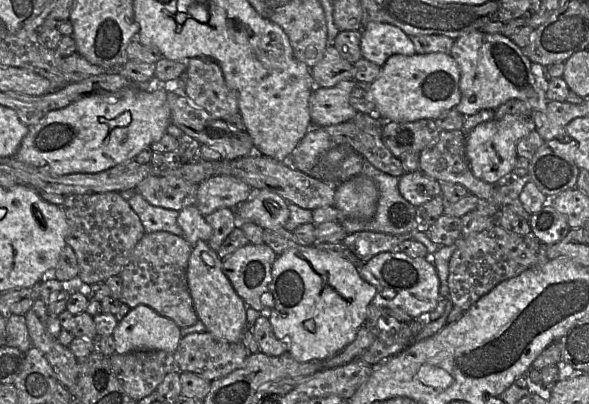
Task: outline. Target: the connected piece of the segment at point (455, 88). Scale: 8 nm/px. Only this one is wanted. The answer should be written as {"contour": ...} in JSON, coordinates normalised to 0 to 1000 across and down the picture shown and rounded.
{"contour":[[[671,134],[647,166],[643,188],[626,210],[620,243],[637,260],[652,300],[701,302],[739,297],[783,250],[781,168],[764,134]]]}

